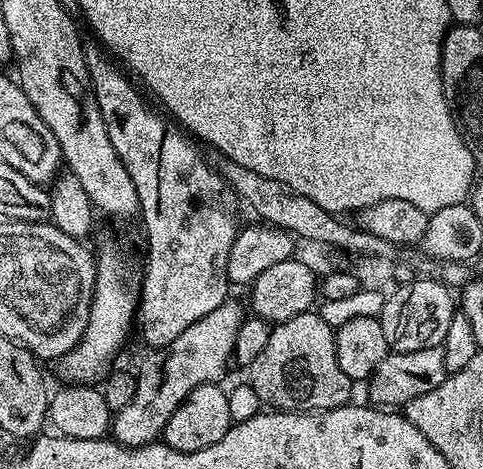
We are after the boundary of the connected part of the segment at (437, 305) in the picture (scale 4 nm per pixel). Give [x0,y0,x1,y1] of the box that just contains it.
[379,279,455,353]

